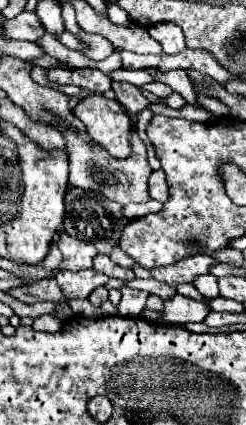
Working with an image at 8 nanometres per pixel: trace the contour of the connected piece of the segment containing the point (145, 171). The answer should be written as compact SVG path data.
M61 132L67 140L67 152L69 152L69 168L71 176L69 182L71 186L83 188L83 190L95 190L107 196L109 200L115 200L119 204L129 204L129 202L147 202L149 192L147 192L147 180L151 174L151 168L147 164L147 150L141 138L133 132L131 134L131 156L125 160L117 160L103 152L103 148L97 142L85 142L77 136L77 132Z

